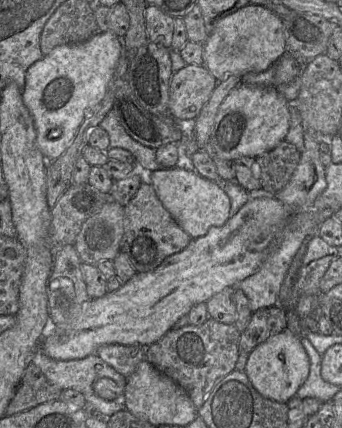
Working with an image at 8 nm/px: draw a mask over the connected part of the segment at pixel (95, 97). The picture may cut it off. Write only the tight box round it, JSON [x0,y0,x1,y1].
[23,31,122,160]

